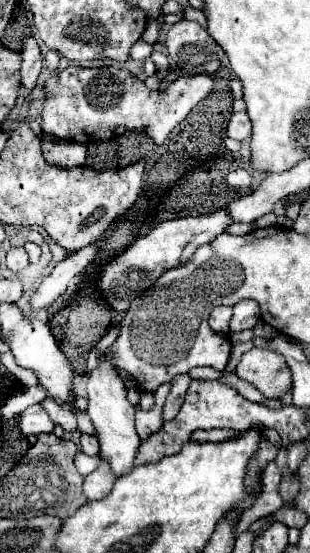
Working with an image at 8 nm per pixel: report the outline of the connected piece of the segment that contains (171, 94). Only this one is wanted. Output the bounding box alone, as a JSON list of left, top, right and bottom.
[41,66,213,144]

